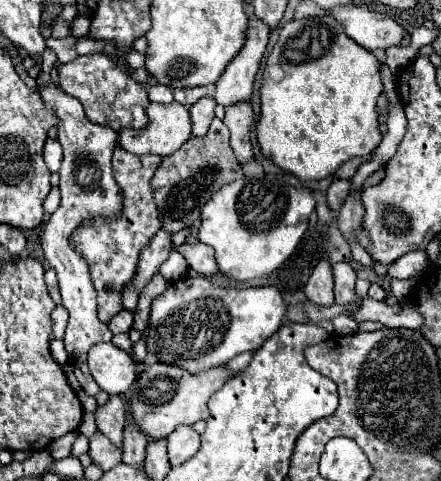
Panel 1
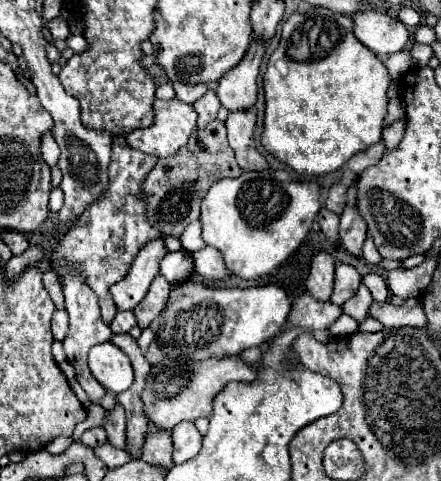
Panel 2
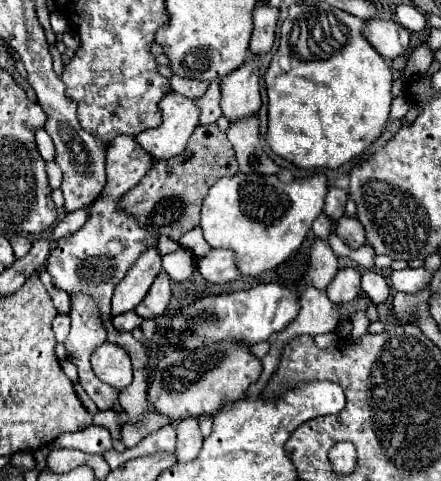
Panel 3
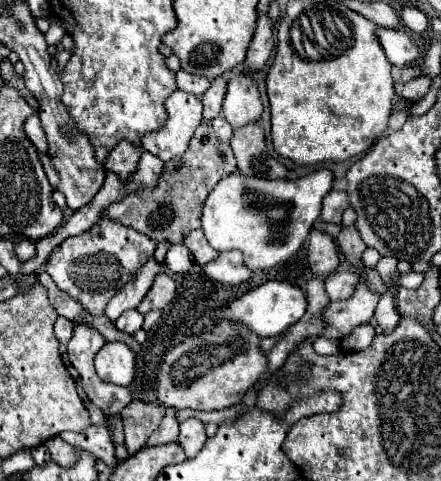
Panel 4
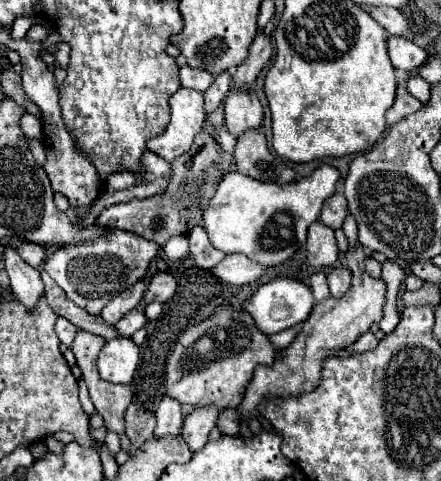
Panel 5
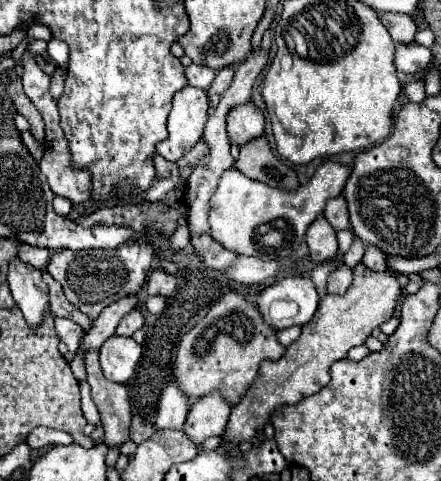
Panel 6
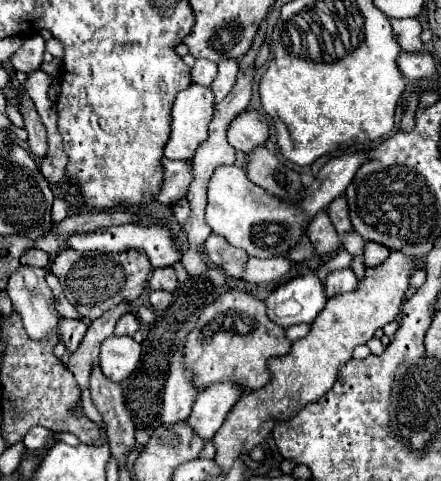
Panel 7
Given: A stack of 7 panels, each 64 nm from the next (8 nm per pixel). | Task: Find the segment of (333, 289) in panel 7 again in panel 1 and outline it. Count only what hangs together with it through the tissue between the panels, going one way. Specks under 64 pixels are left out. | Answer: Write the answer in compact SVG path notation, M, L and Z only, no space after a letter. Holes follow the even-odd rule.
M340 262L340 264L332 264L334 270L334 296L336 296L336 304L348 304L356 300L356 292L354 292L354 284L356 284L356 272L352 270L352 266L348 262Z

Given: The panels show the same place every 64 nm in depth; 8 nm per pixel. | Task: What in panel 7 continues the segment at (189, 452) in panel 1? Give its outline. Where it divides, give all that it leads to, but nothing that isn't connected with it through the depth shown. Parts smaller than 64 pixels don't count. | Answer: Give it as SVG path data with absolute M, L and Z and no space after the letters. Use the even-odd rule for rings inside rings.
M218 382L210 388L204 388L194 402L192 414L188 416L188 422L192 424L192 428L196 428L196 434L204 440L212 440L224 418L244 396L244 392L246 388L240 388L240 384L234 382Z

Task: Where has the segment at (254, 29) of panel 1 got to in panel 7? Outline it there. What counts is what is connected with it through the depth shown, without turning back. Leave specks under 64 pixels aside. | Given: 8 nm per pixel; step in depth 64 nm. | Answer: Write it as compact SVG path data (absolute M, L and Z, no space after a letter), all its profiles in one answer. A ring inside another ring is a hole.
M256 110L240 114L228 128L228 144L244 154L254 152L258 146L264 146L268 142L268 136L270 124Z

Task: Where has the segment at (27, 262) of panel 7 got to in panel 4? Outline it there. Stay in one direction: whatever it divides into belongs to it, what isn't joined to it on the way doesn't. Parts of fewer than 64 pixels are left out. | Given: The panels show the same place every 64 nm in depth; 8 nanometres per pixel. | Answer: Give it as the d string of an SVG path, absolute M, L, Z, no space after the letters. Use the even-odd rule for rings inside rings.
M30 240L18 242L18 244L14 246L14 250L16 250L16 256L18 256L22 262L28 262L28 260L32 260L32 258L36 256L36 244L30 242Z

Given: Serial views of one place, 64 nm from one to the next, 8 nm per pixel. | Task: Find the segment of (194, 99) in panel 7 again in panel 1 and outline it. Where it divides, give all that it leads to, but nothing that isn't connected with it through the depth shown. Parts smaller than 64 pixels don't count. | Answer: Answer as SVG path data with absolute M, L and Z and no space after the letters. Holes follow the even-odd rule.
M152 102L148 106L148 126L142 128L142 130L132 130L132 128L124 128L120 130L118 134L118 140L120 140L120 146L132 154L156 154L156 156L170 156L174 154L190 136L192 136L192 118L190 118L190 112L186 106L182 104L158 104L158 102Z

